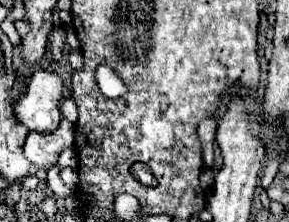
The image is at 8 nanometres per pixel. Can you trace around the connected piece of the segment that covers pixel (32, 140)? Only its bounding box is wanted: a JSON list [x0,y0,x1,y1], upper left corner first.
[23,119,77,167]

